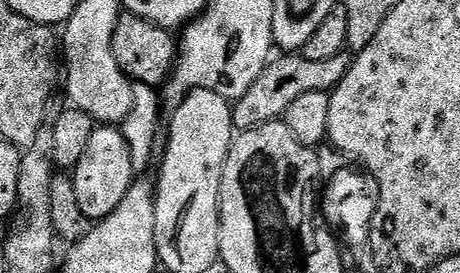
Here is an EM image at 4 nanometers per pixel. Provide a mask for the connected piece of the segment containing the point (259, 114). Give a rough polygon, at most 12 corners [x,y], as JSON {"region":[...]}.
{"region":[[349,53],[270,58],[232,104],[238,132],[280,120],[303,93],[332,92]]}

